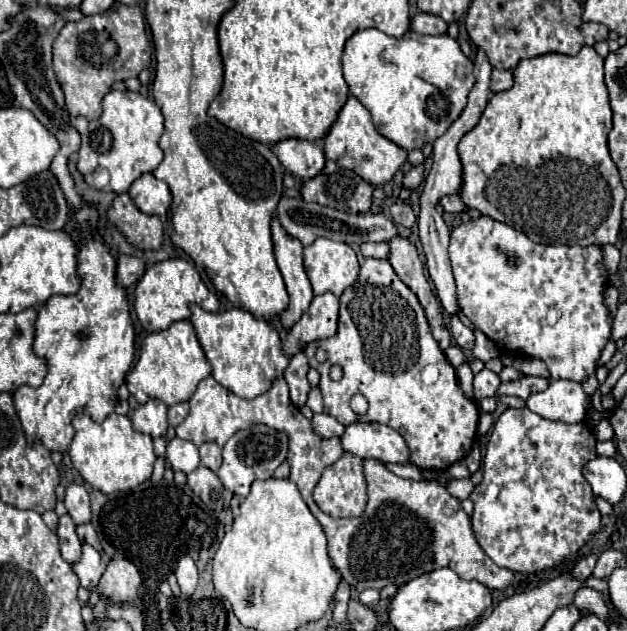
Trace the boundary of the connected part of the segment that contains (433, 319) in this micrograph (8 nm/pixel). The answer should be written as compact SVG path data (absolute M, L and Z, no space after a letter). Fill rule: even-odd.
M395 235L389 241L389 247L391 247L391 253L389 253L391 267L395 269L399 279L419 297L419 303L425 309L433 337L437 339L441 349L447 349L451 345L451 333L445 325L439 301L437 301L437 297L425 277L425 267L423 267L423 261L419 257L415 243L409 237Z

